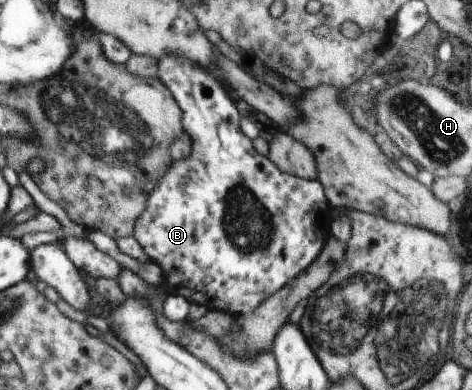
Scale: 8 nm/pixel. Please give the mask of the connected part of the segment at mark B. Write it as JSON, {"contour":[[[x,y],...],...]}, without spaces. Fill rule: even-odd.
{"contour":[[[169,55],[169,57],[161,57],[157,61],[158,80],[163,82],[164,86],[173,93],[173,98],[179,103],[180,109],[184,111],[184,131],[191,139],[192,146],[189,157],[174,161],[168,172],[165,172],[164,176],[161,177],[160,183],[152,189],[147,200],[147,208],[136,221],[132,237],[139,243],[143,253],[147,255],[148,262],[156,264],[161,270],[161,286],[166,294],[180,296],[187,302],[203,305],[207,310],[216,310],[229,315],[252,312],[273,293],[279,292],[291,280],[295,280],[297,276],[303,274],[320,255],[325,245],[325,239],[330,233],[331,206],[328,204],[328,199],[325,199],[324,189],[318,180],[301,179],[284,173],[273,165],[271,159],[257,153],[255,147],[252,146],[252,141],[239,131],[239,113],[237,113],[233,101],[229,99],[229,95],[225,93],[225,89],[219,85],[218,79],[209,77],[209,73],[205,69],[201,69],[193,61],[187,61],[185,57]]]}

